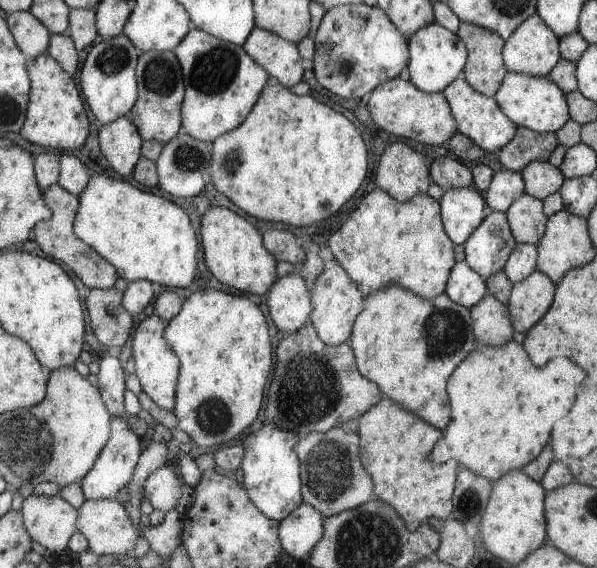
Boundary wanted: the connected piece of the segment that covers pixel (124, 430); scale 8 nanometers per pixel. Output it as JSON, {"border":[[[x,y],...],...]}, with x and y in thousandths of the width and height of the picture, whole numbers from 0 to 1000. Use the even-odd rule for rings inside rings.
{"border":[[[188,731],[186,748],[188,764],[178,785],[168,794],[151,831],[132,850],[142,880],[194,879],[198,864],[221,845],[235,803],[235,771],[214,754],[214,739],[208,731]]]}

